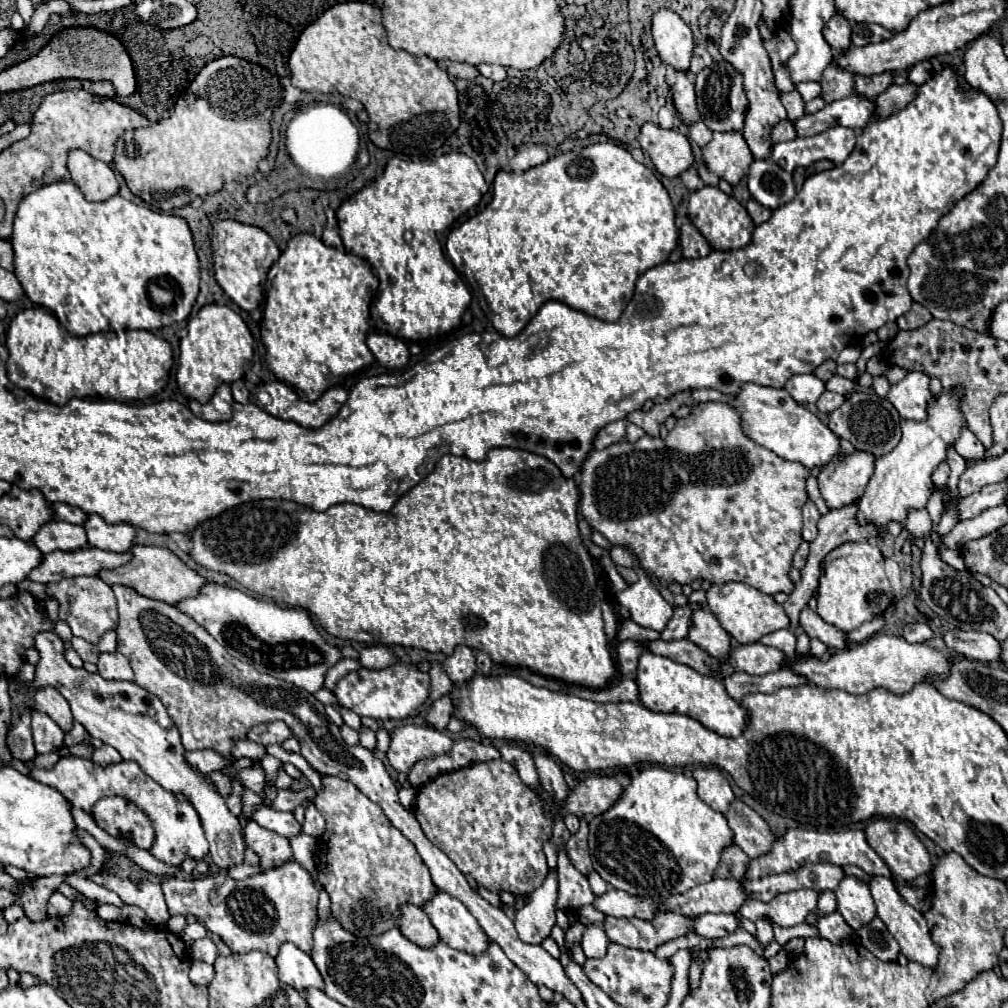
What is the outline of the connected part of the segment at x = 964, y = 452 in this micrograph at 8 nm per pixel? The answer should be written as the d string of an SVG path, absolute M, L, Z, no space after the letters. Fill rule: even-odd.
M963 427L961 435L955 441L955 449L965 459L983 459L983 449L985 447L981 445L981 441L969 429Z

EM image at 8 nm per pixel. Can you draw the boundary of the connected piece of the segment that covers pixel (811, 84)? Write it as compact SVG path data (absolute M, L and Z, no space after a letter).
M807 81L807 83L797 83L797 91L801 93L801 97L805 101L811 101L813 97L821 95L821 85L815 81Z

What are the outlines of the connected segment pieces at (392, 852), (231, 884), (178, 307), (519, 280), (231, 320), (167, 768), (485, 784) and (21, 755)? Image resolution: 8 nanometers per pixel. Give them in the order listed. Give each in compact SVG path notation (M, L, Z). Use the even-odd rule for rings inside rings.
M323 777L323 791L317 793L315 807L327 819L327 829L319 843L321 859L317 865L317 875L319 883L331 897L331 913L343 925L343 929L357 937L383 935L385 931L397 927L403 905L409 903L423 907L435 897L439 889L433 885L429 869L419 857L415 845L399 829L395 829L385 817L383 809L363 795L355 785L339 777Z
M289 861L287 865L241 881L235 881L225 873L213 873L199 879L167 877L161 883L161 889L171 915L195 915L211 933L219 935L233 953L257 949L277 957L279 947L287 941L305 953L313 951L319 889L297 861Z
M71 181L45 185L19 203L11 245L15 251L15 275L19 275L27 297L51 309L59 323L75 337L99 331L151 331L167 327L189 317L199 293L199 259L191 229L183 217L157 213L121 195L113 195L101 203L89 203ZM159 279L171 279L177 291L165 291L159 287Z
M595 143L595 145L583 147L577 153L575 151L561 153L561 155L551 157L543 165L537 165L537 167L521 173L521 175L511 173L511 171L499 171L495 175L493 183L495 183L495 193L493 193L491 203L481 213L477 213L475 217L467 219L459 227L452 229L447 237L445 248L448 258L455 265L457 271L459 271L459 253L461 253L461 273L463 273L463 277L467 279L475 297L479 299L479 305L485 311L485 315L489 317L489 321L493 323L493 327L499 333L503 333L505 337L515 337L535 317L539 307L545 301L551 301L551 299L561 301L569 307L583 311L583 313L589 313L593 317L599 317L599 319L605 319L605 321L617 321L619 315L623 313L625 305L631 301L631 297L635 293L637 277L643 275L647 269L665 263L669 253L677 247L677 241L679 241L679 229L675 225L675 209L673 209L673 203L669 199L667 189L655 177L653 169L635 161L631 157L631 153L617 143Z
M205 305L187 323L187 337L181 339L177 365L177 387L189 399L207 403L221 383L235 383L245 373L245 363L253 357L253 337L245 321L225 305Z
M41 631L35 635L35 649L39 651L39 663L35 665L35 677L31 683L19 687L19 693L29 689L55 687L71 705L71 713L77 723L81 723L91 737L101 739L105 745L115 747L125 761L137 761L139 767L161 787L173 793L183 793L197 809L207 841L211 845L209 853L219 869L231 869L243 861L245 841L241 833L241 823L229 813L225 799L205 781L205 775L191 769L185 763L185 749L181 745L179 731L175 729L171 717L163 703L151 695L147 689L131 681L107 681L99 673L87 673L85 669L75 669L65 659L65 645L53 631Z
M497 759L491 763L471 763L463 769L443 773L431 783L423 785L417 793L415 817L427 839L439 847L465 875L471 875L479 885L489 891L509 891L513 895L533 893L547 877L549 867L543 853L543 843L551 837L551 821L539 809L539 797L519 781L519 775L507 761Z
M25 709L21 713L21 721L9 731L7 747L11 755L21 761L33 759L37 755L33 747L33 739L31 739L31 709Z

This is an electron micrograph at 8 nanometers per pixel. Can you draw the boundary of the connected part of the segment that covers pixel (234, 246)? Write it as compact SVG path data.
M225 219L225 221L217 221L213 225L211 247L213 247L213 263L215 263L217 283L241 309L245 309L245 311L257 309L265 299L267 269L281 255L275 241L259 227Z

